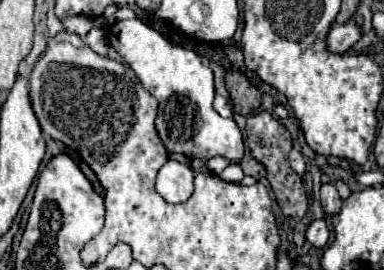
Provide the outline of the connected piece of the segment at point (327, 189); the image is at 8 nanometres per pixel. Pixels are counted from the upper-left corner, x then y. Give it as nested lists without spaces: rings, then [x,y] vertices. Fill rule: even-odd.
[[[323,183],[323,185],[321,185],[321,203],[323,203],[323,211],[325,211],[327,215],[339,213],[341,197],[339,197],[337,189],[335,189],[331,183]]]

